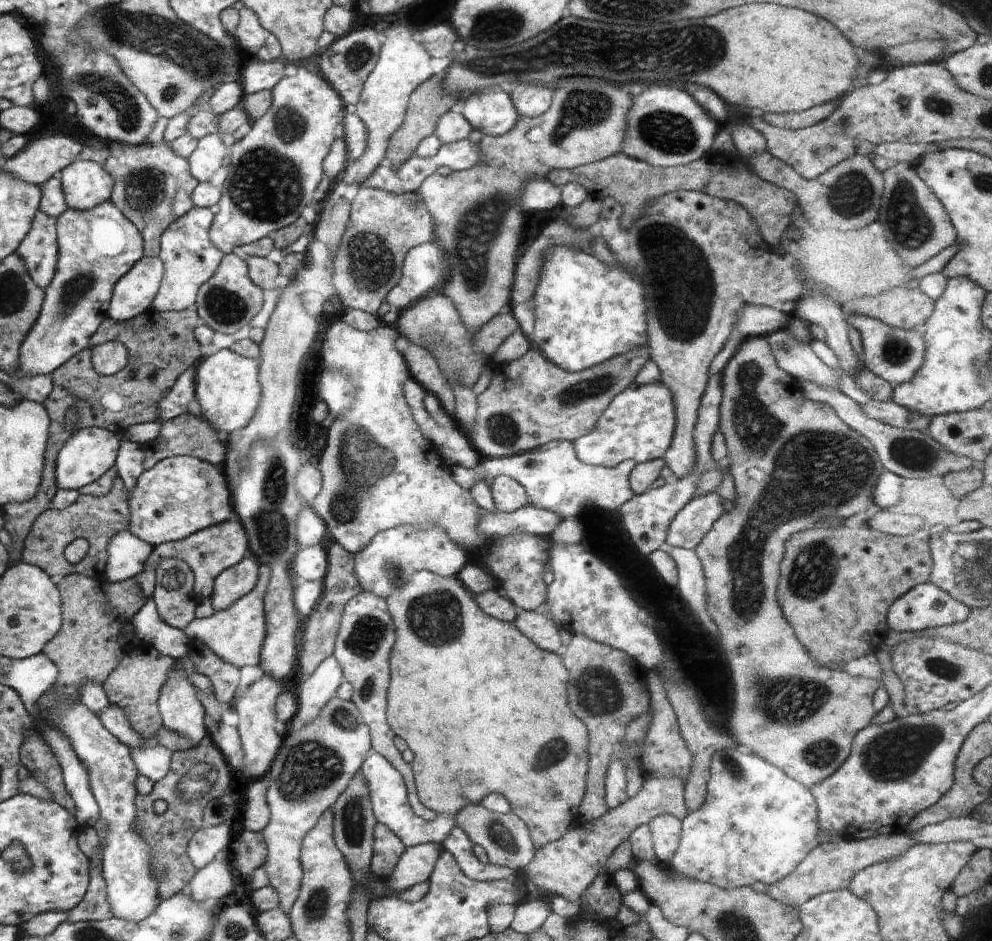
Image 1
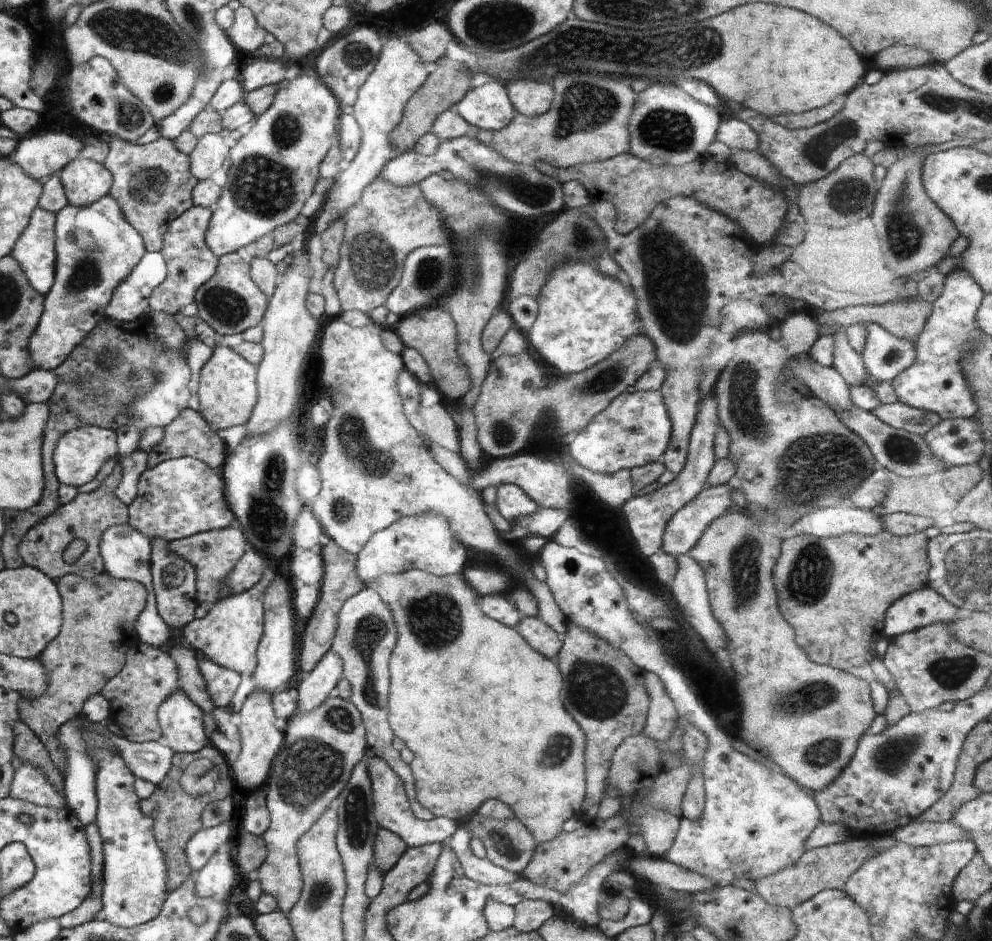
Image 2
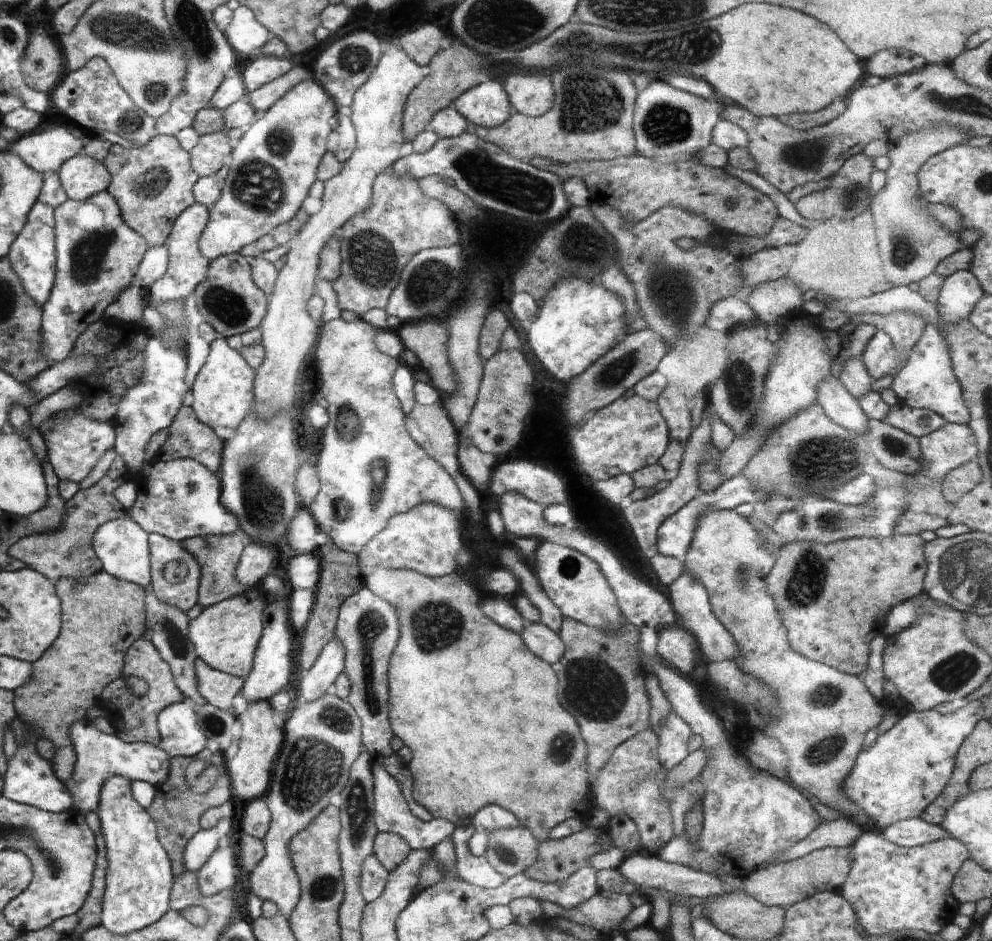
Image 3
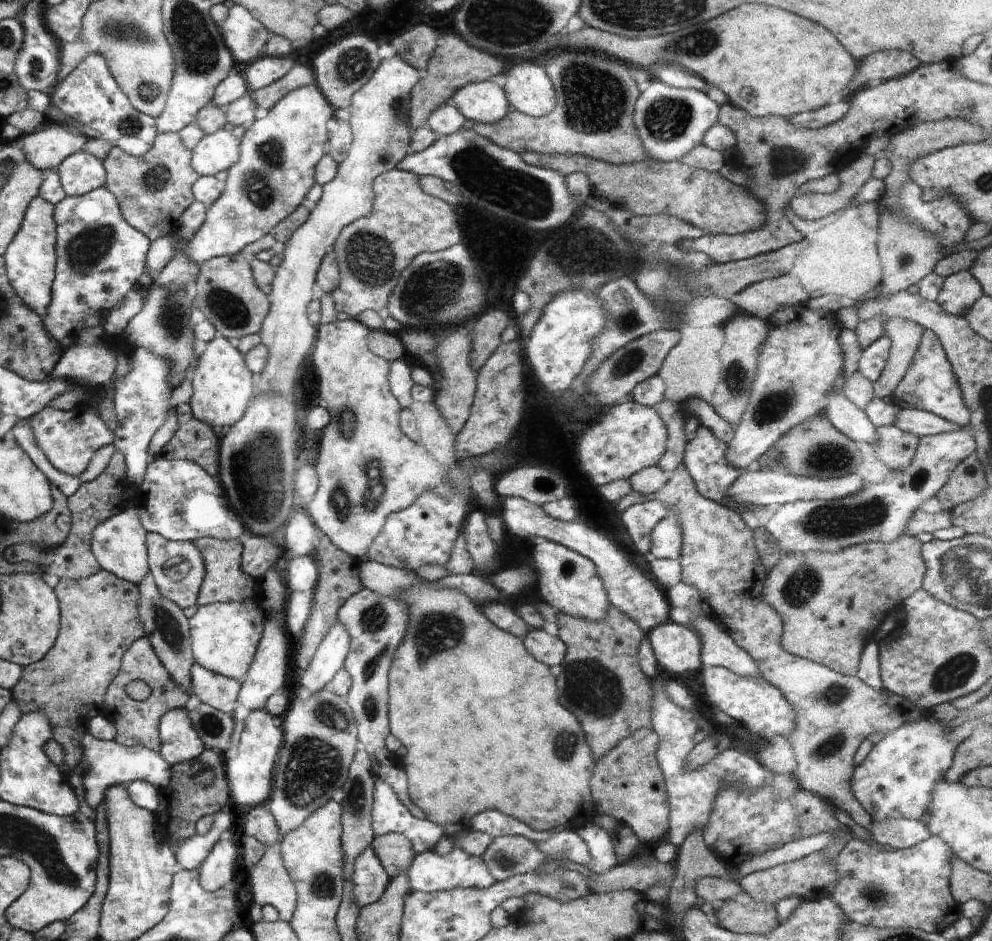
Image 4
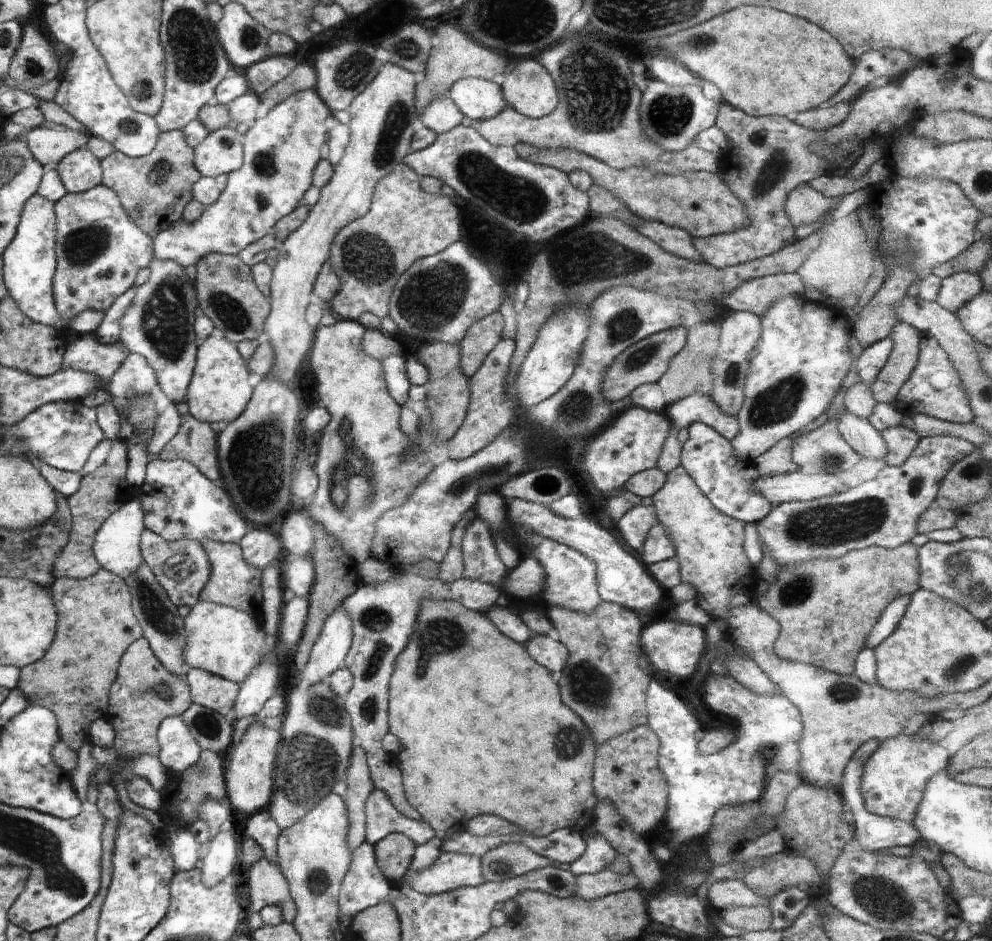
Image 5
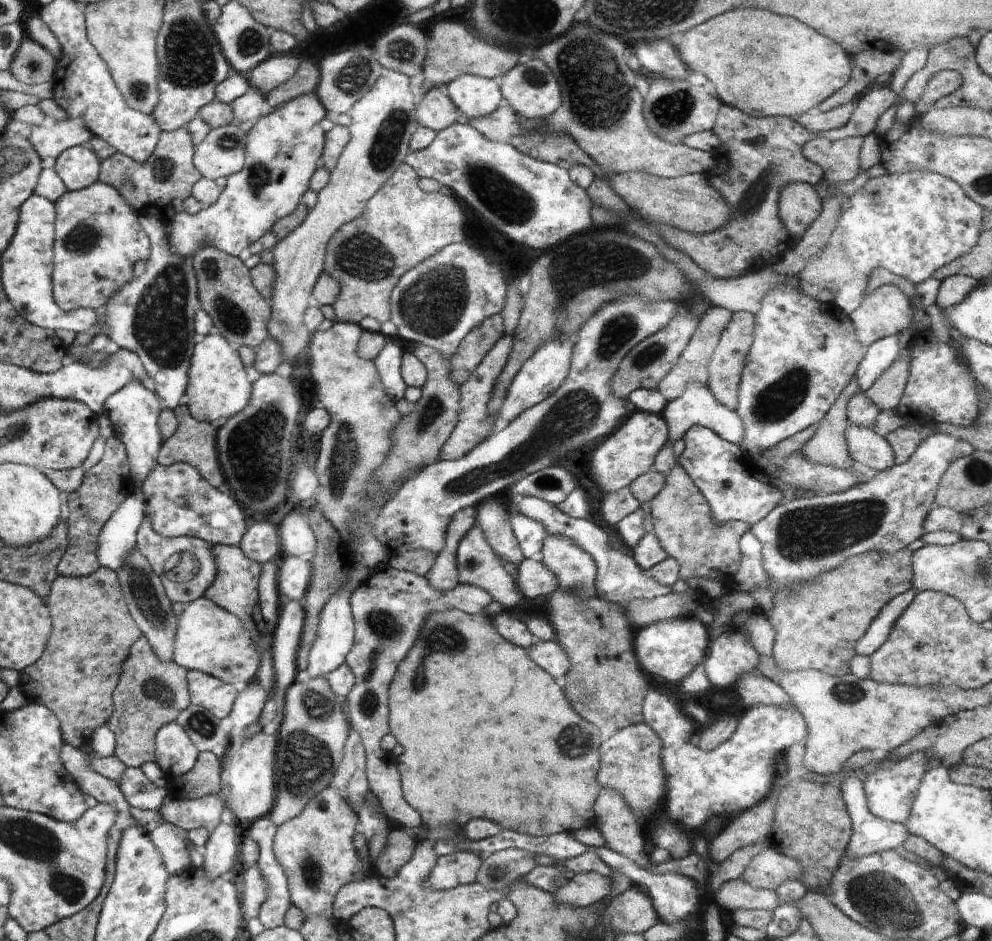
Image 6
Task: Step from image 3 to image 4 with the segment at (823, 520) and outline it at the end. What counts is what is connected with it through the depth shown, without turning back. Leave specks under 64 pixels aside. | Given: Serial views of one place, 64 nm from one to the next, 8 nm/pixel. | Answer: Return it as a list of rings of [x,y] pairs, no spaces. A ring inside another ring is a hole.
[[[971,429],[920,437],[916,456],[904,470],[890,470],[878,484],[864,485],[860,492],[842,500],[800,500],[778,506],[763,527],[780,546],[780,554],[836,552],[871,541],[890,544],[905,535],[912,514],[946,484],[954,468],[976,448]]]

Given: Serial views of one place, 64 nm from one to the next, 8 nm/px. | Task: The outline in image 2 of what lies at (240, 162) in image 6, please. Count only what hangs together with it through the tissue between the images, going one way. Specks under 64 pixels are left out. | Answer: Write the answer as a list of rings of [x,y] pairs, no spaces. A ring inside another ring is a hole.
[[[208,133],[197,139],[194,150],[189,154],[191,173],[198,180],[210,179],[210,176],[228,161],[231,140],[219,133]]]

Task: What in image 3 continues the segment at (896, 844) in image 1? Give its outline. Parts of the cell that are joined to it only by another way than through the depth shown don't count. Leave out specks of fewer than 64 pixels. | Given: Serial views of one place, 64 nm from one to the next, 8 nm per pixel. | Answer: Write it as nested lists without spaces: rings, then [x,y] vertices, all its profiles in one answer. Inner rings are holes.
[[[826,847],[810,852],[802,858],[783,861],[766,870],[758,870],[758,872],[746,876],[742,879],[744,888],[741,888],[741,891],[756,898],[762,904],[787,909],[816,893],[840,890],[848,878],[850,866],[852,866],[852,858],[850,858],[849,847]]]

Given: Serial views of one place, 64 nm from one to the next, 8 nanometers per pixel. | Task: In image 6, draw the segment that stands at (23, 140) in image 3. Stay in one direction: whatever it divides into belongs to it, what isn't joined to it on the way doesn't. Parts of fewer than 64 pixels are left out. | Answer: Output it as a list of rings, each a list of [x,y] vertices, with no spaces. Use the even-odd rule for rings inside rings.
[[[72,117],[57,121],[54,127],[50,126],[50,128],[45,128],[43,125],[34,126],[33,131],[28,136],[41,160],[48,157],[56,160],[65,150],[73,146],[87,146],[92,138],[93,131],[89,127],[82,126]]]

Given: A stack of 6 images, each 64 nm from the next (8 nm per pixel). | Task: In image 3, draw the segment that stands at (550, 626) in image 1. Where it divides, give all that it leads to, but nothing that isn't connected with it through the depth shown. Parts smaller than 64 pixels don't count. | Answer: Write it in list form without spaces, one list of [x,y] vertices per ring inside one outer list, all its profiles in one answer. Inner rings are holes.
[[[540,622],[526,624],[526,628],[522,628],[522,638],[528,650],[550,664],[558,662],[566,650],[560,635]]]

